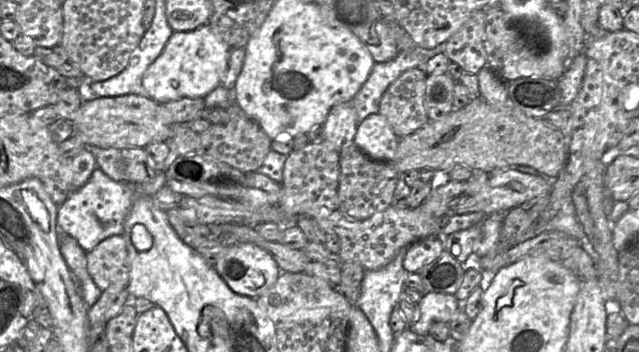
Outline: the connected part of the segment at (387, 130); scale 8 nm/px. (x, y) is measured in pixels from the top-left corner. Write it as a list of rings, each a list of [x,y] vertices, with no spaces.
[[[376,113],[368,115],[358,124],[353,142],[368,158],[392,163],[399,138],[386,118]]]

